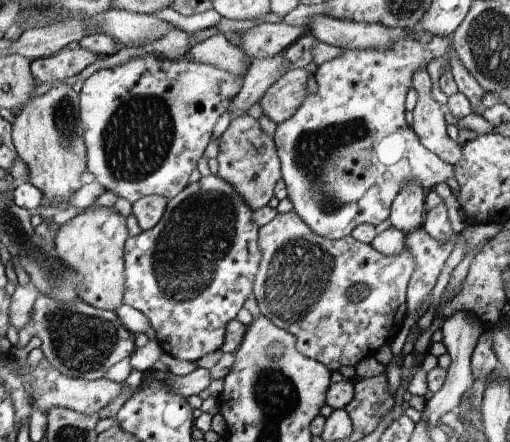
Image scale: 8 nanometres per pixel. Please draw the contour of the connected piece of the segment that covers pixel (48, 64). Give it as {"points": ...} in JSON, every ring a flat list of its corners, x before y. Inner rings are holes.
{"points":[[81,46,76,49,64,47,51,56,33,61,33,80,37,82,37,85,42,82,63,81,69,76,80,73,91,64,107,60,110,57,99,56]]}

